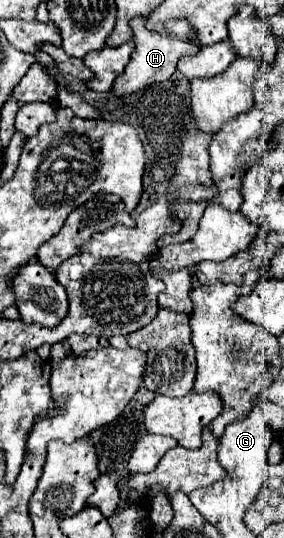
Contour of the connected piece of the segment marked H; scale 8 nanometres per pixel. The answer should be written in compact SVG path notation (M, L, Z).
M145 17L131 19L131 29L135 33L135 37L133 37L133 41L135 41L133 57L129 59L129 63L125 67L125 73L121 73L121 77L117 77L115 83L113 83L113 93L121 95L121 97L137 93L137 91L141 91L141 89L145 89L145 87L149 87L153 83L167 81L175 73L179 57L183 57L183 55L195 55L199 51L197 43L187 41L187 37L191 35L191 25L187 21L171 21L167 25L167 29L175 37L165 37L165 35L153 37L153 31L147 31L147 27L145 27Z

